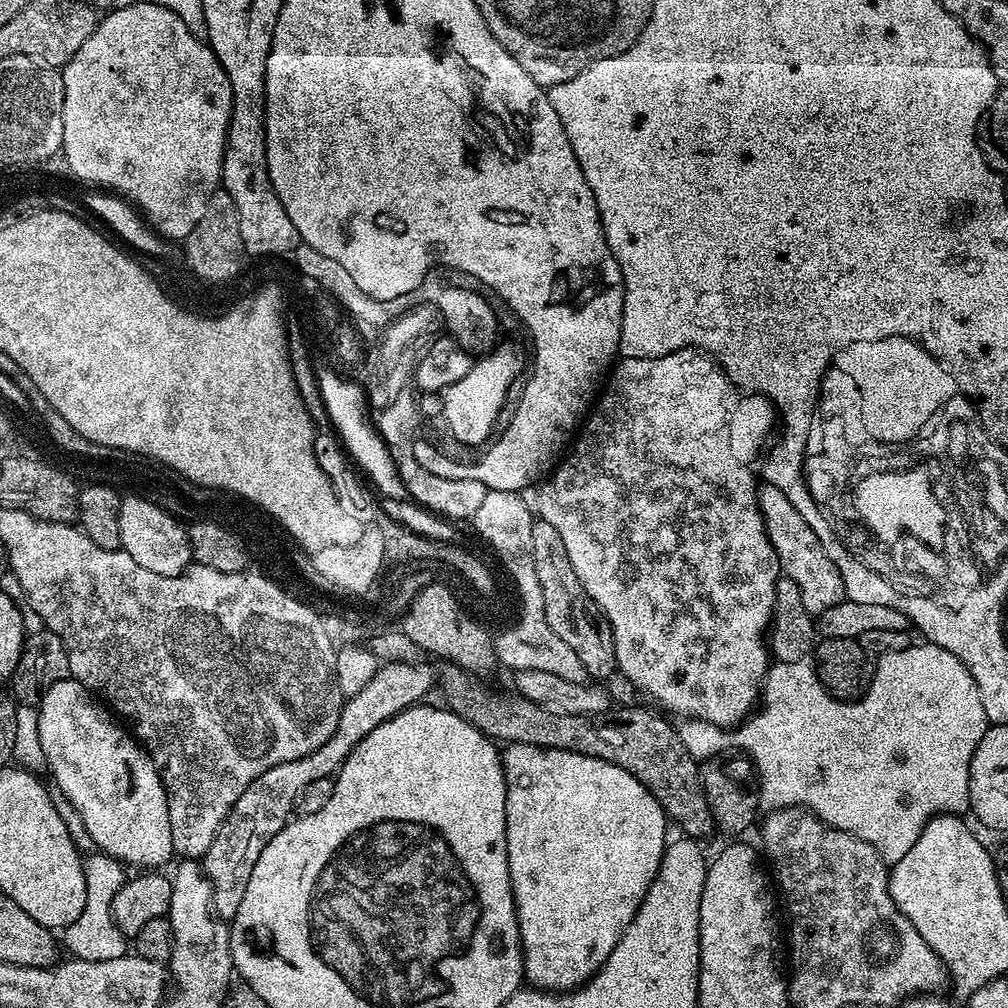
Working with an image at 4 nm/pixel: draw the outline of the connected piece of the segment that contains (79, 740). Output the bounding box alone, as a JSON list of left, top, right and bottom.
[38,678,173,870]

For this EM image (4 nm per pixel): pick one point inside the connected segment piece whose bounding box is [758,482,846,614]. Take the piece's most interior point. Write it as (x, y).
(802, 558)

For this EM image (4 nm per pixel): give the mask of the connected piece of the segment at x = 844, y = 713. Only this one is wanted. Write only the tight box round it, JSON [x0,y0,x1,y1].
[730,642,990,864]

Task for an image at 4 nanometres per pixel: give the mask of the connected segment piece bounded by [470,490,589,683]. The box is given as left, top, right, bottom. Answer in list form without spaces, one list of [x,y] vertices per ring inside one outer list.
[[[489,490],[486,499],[478,506],[477,512],[473,514],[470,524],[476,527],[476,532],[496,551],[498,559],[504,563],[506,571],[512,575],[515,590],[524,592],[524,621],[520,628],[510,632],[506,627],[495,637],[494,647],[496,650],[496,659],[501,665],[504,664],[508,668],[513,668],[513,673],[532,670],[544,670],[547,673],[556,674],[560,678],[566,679],[568,682],[585,683],[589,679],[588,672],[585,670],[578,654],[574,654],[574,650],[570,650],[570,646],[566,646],[566,642],[562,642],[562,638],[558,638],[558,634],[554,634],[554,630],[550,630],[550,626],[546,620],[546,610],[544,609],[544,595],[542,594],[542,586],[538,582],[538,570],[534,566],[534,513],[526,508],[526,505],[520,493],[507,492],[506,490]]]

